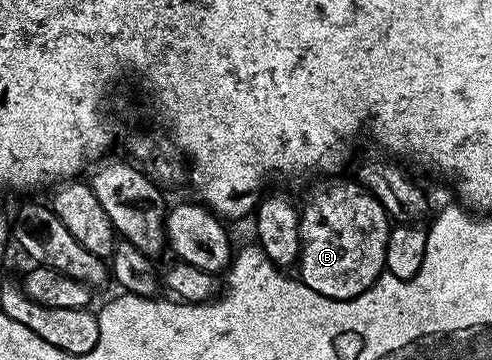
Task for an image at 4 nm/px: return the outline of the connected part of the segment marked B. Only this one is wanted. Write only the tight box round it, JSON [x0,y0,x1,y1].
[299,180,391,301]

